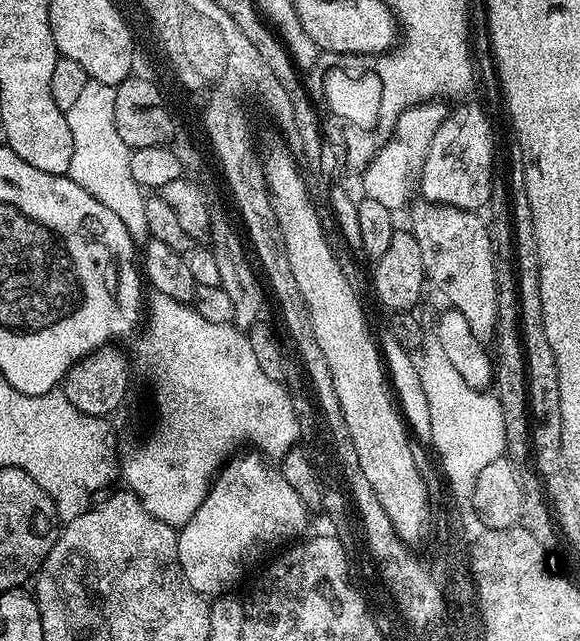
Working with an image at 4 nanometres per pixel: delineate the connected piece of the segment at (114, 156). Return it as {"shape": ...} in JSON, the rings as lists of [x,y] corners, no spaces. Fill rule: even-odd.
{"shape":[[[89,80],[77,101],[65,112],[74,139],[74,153],[70,158],[70,170],[66,174],[108,209],[127,212],[133,208],[135,194],[140,189],[130,174],[132,150],[119,137],[114,123],[115,93],[113,85]]]}

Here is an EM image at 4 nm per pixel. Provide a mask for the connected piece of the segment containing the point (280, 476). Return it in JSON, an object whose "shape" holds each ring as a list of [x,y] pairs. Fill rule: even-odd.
{"shape":[[[237,455],[221,467],[212,481],[204,504],[196,511],[197,521],[208,519],[208,532],[184,530],[176,538],[184,581],[205,598],[231,593],[248,568],[255,569],[275,544],[299,537],[308,524],[309,509],[298,498],[294,486],[286,482],[283,471],[268,468],[269,461],[263,455],[252,455],[256,456]]]}

